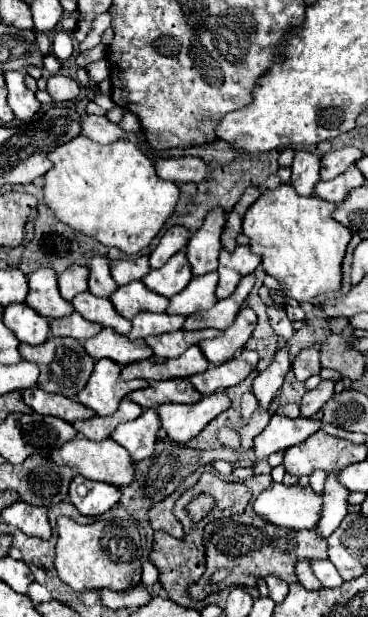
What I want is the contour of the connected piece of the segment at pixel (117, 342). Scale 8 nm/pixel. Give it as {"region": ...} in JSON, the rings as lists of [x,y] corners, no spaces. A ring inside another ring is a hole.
{"region":[[[101,329],[95,337],[87,339],[83,347],[93,359],[107,357],[119,365],[149,359],[153,355],[145,341],[129,341],[125,335],[119,335],[113,329]]]}

